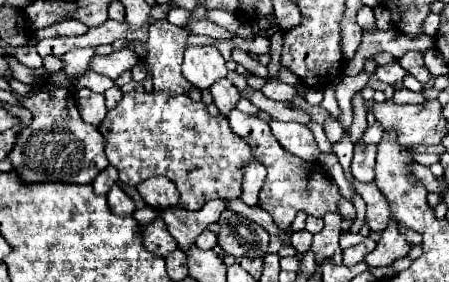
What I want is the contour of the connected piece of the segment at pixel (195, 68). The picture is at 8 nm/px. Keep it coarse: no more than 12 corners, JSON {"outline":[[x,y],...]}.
{"outline":[[211,44],[187,46],[183,76],[205,90],[225,74]]}

